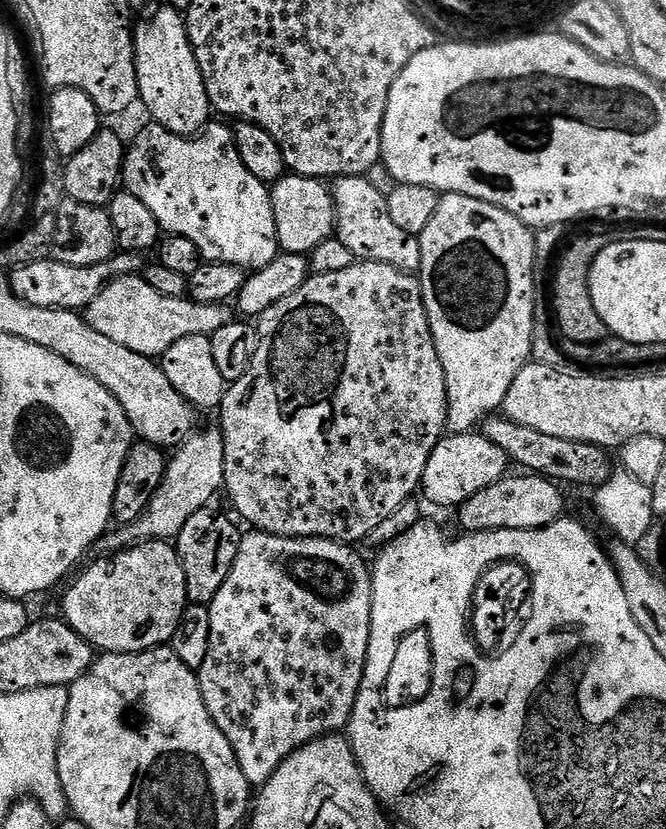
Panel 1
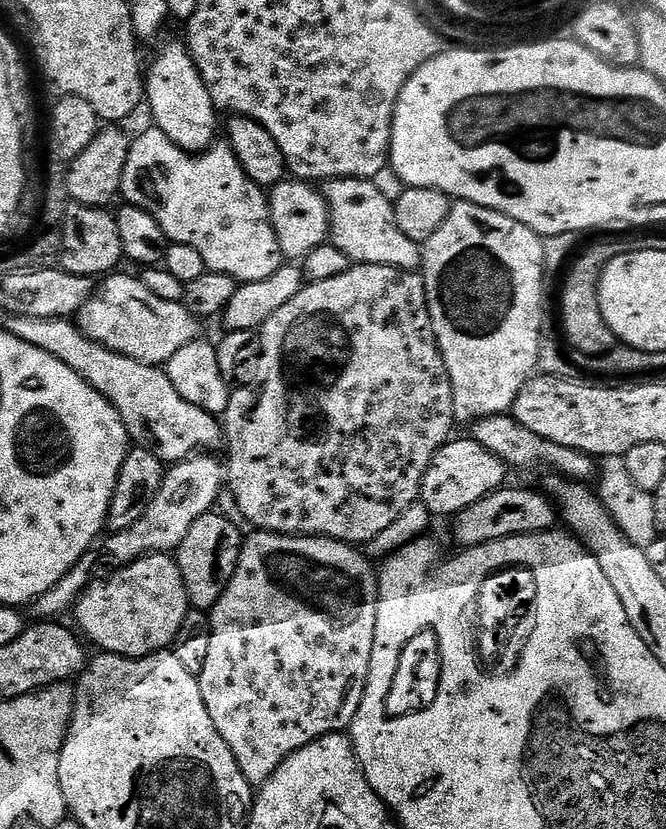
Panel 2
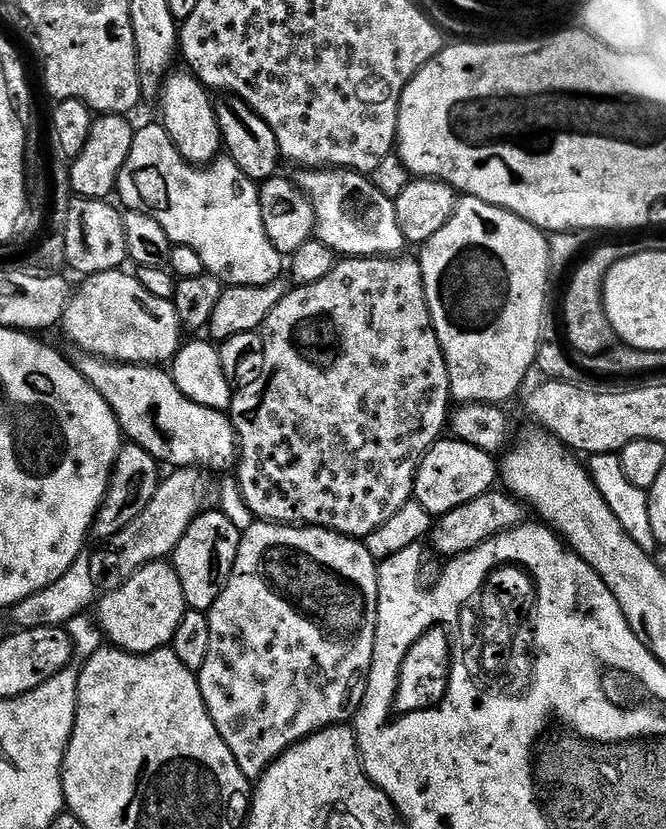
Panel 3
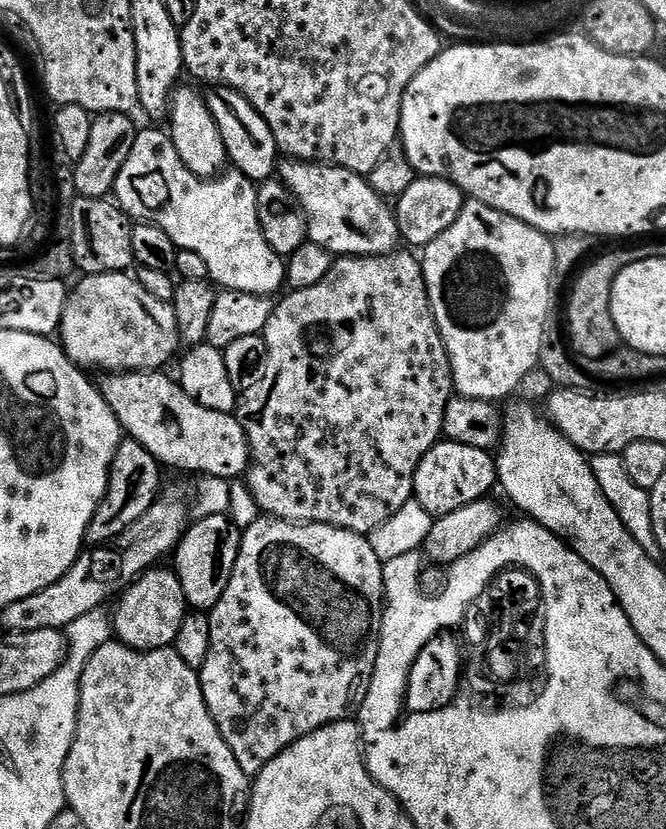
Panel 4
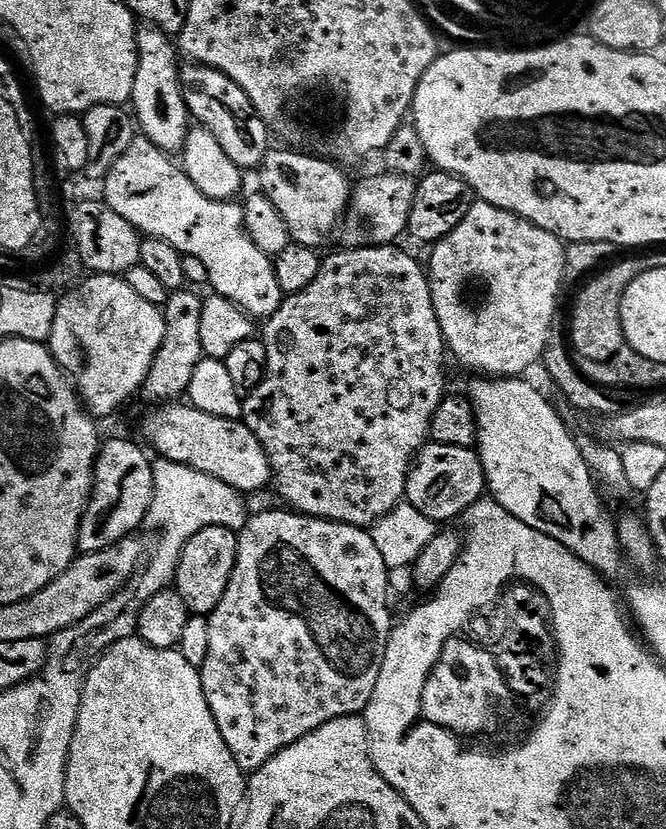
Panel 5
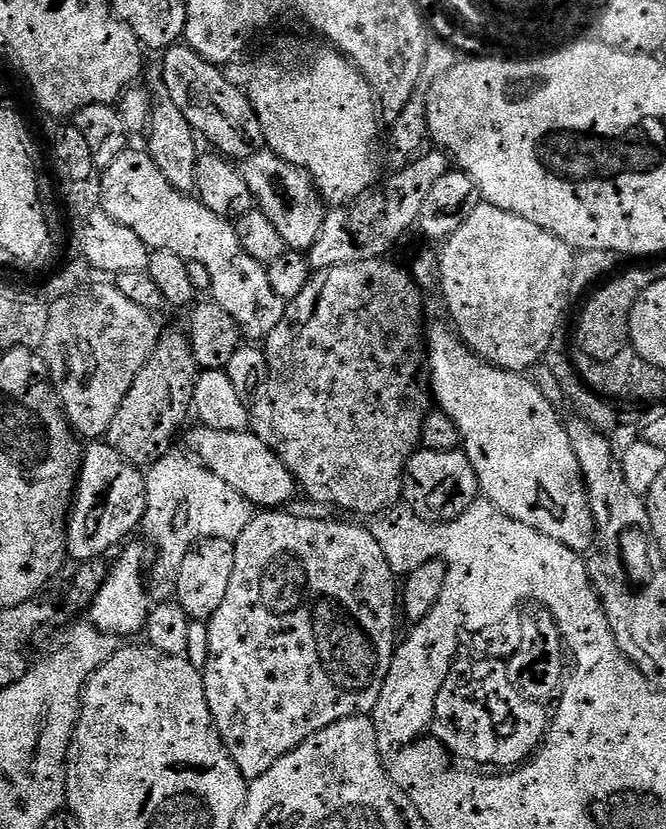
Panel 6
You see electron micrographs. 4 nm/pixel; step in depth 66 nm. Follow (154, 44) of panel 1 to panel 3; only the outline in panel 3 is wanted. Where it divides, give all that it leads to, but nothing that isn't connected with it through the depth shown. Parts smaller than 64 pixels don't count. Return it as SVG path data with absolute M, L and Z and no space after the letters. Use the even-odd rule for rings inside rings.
M173 71L162 85L162 95L158 103L164 111L162 123L168 132L168 137L180 151L189 164L207 166L217 159L222 152L220 127L216 121L216 110L209 89L205 88L191 72Z

